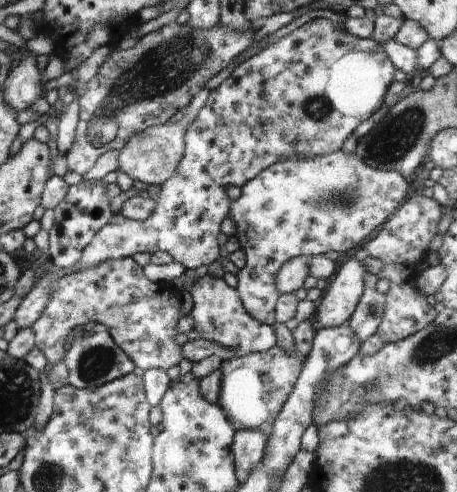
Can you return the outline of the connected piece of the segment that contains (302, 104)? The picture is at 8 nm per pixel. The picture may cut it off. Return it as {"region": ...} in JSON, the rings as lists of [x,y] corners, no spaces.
{"region":[[[322,17],[307,22],[300,28],[291,32],[291,34],[281,38],[279,42],[268,45],[264,50],[261,50],[260,53],[254,55],[249,60],[241,62],[241,64],[233,70],[231,76],[216,89],[211,90],[205,106],[197,113],[197,118],[195,118],[191,124],[188,124],[186,128],[183,158],[178,164],[175,174],[160,186],[161,194],[159,194],[155,208],[149,215],[149,218],[146,218],[144,221],[136,221],[125,218],[121,214],[113,214],[109,222],[107,222],[99,232],[96,232],[93,240],[85,247],[81,258],[74,266],[77,266],[79,269],[86,269],[87,267],[95,266],[106,260],[132,257],[133,254],[137,254],[137,252],[147,252],[147,254],[152,255],[154,252],[157,252],[157,250],[169,252],[169,254],[173,256],[174,261],[183,265],[185,270],[192,270],[193,272],[197,270],[199,266],[209,265],[213,261],[218,260],[220,258],[219,251],[221,247],[217,241],[217,236],[219,236],[221,222],[223,222],[225,218],[228,218],[230,211],[231,200],[227,196],[227,188],[233,185],[242,187],[246,182],[255,178],[262,170],[265,170],[268,166],[274,165],[276,162],[285,160],[287,157],[309,158],[341,149],[345,140],[354,134],[354,130],[357,126],[364,120],[367,120],[384,104],[387,89],[394,81],[395,70],[396,68],[393,66],[385,50],[383,50],[382,44],[375,42],[373,39],[362,39],[350,35],[349,32],[345,30],[343,24],[333,23],[333,21]]]}

